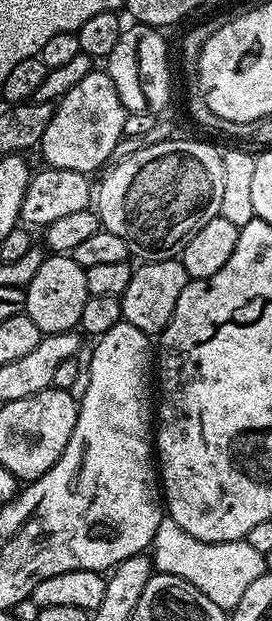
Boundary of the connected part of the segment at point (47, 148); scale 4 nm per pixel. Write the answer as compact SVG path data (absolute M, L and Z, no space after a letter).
M95 69L87 73L87 77L83 77L83 81L58 99L54 106L51 122L41 138L42 164L55 169L75 169L75 173L84 175L100 172L114 158L113 150L123 140L126 114L108 70Z

